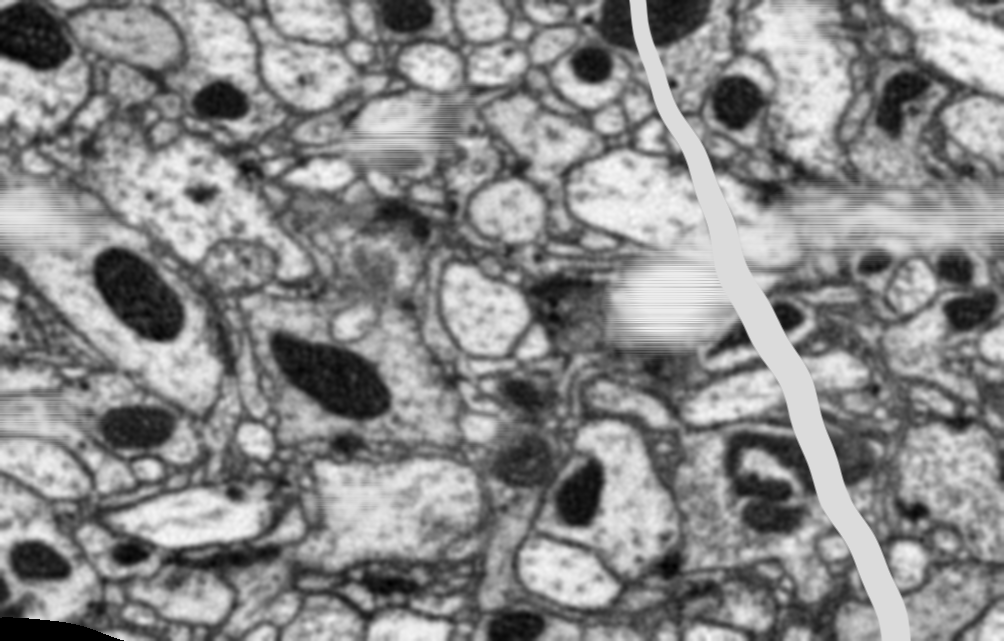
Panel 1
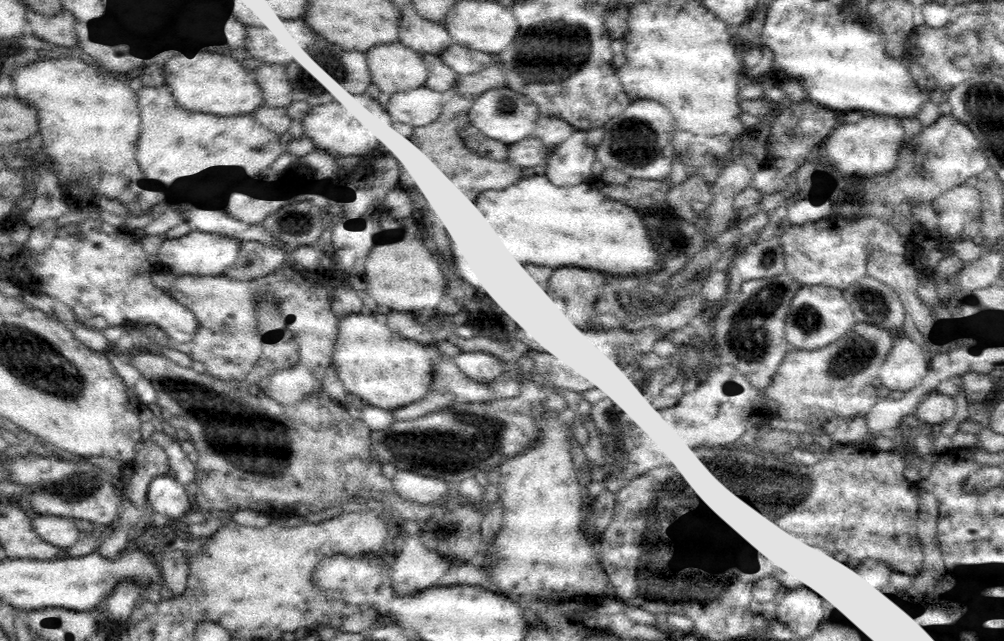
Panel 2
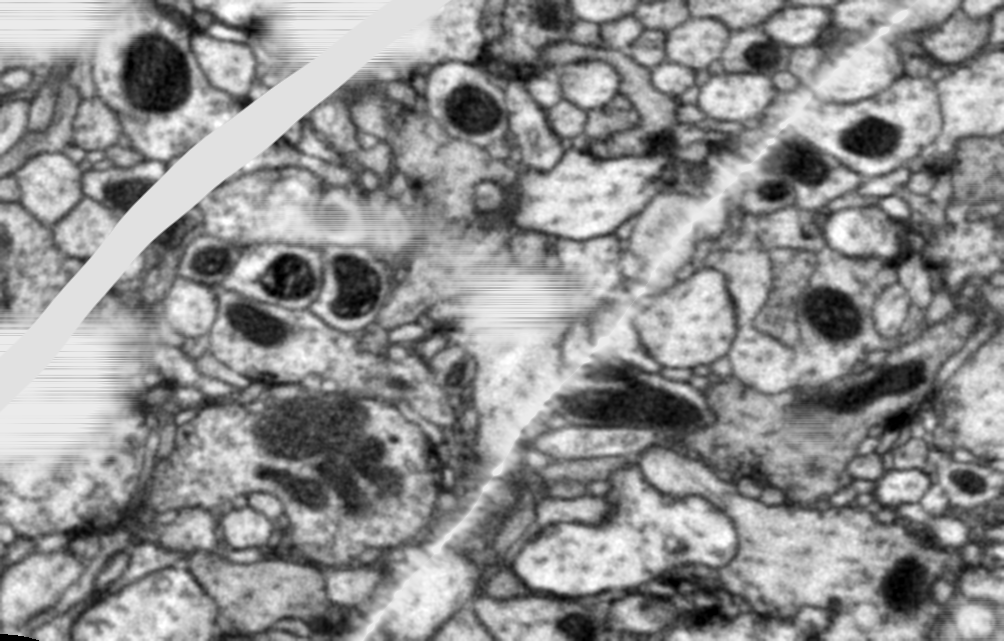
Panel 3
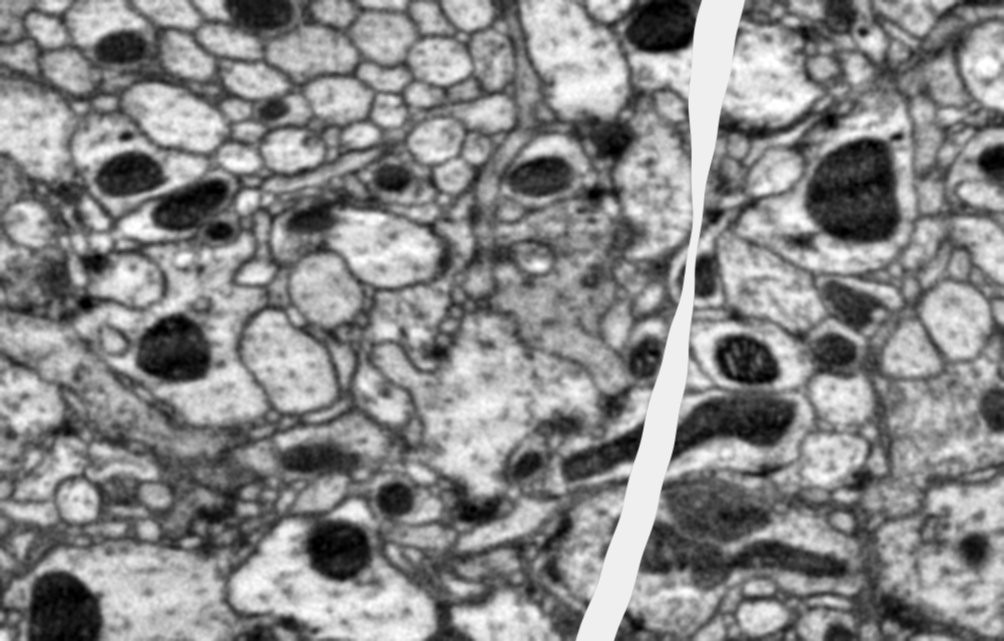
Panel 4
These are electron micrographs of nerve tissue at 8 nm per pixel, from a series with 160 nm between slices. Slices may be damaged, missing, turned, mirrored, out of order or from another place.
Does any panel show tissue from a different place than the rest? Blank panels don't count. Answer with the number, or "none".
none

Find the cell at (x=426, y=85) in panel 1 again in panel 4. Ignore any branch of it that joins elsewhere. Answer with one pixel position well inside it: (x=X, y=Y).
(x=293, y=150)

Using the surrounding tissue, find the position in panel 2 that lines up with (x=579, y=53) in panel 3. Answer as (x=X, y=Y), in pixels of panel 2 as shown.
(x=521, y=91)

